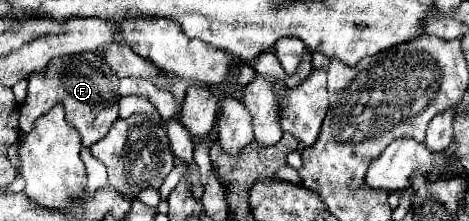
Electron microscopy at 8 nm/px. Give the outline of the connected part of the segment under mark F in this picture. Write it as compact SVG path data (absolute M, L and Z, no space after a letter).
M94 53L70 55L52 59L46 71L40 71L28 79L28 95L20 105L20 129L28 133L34 121L46 115L54 105L66 107L66 121L78 129L82 143L90 147L100 141L118 119L118 75Z

